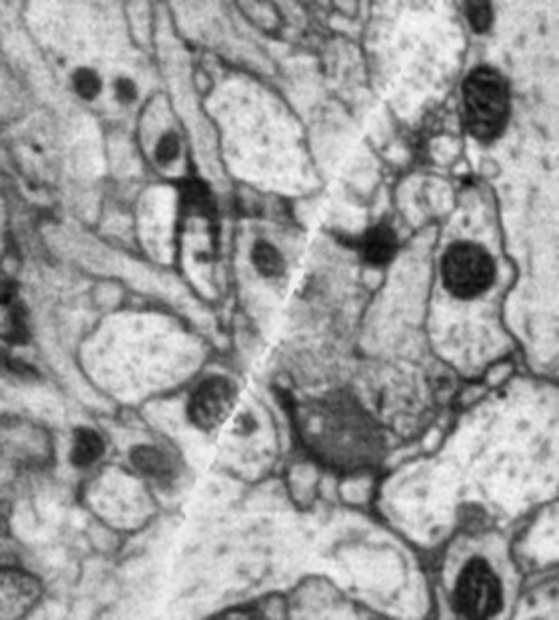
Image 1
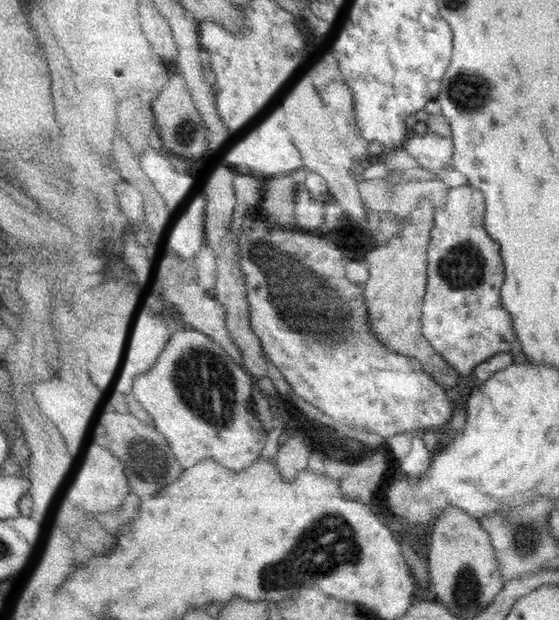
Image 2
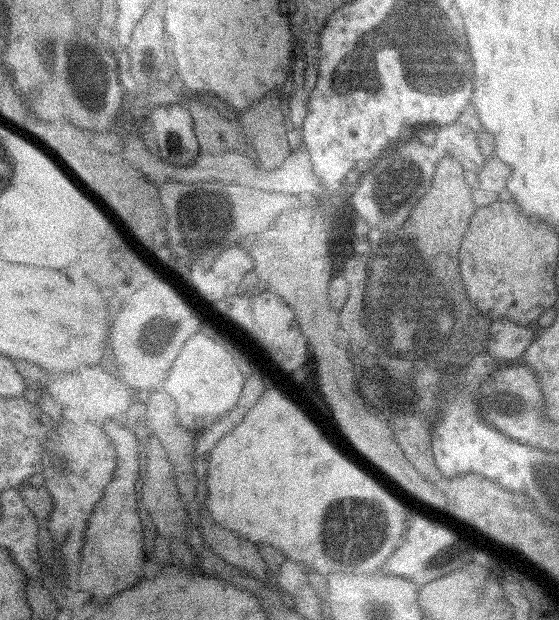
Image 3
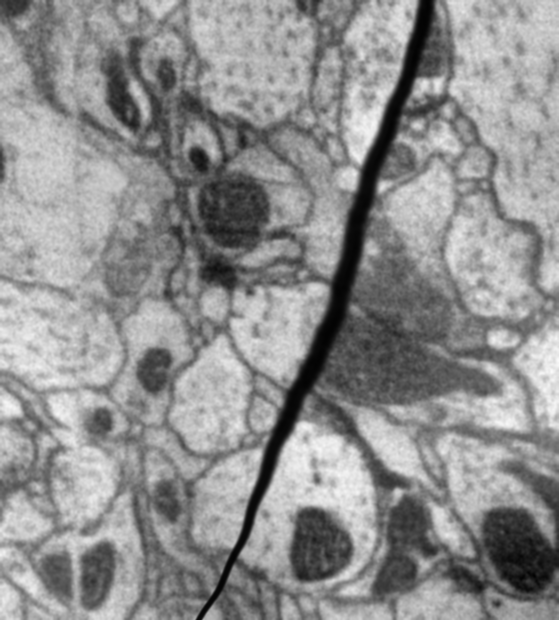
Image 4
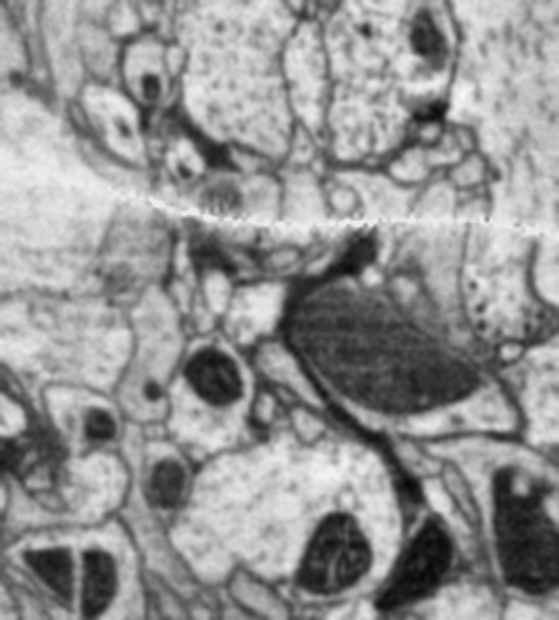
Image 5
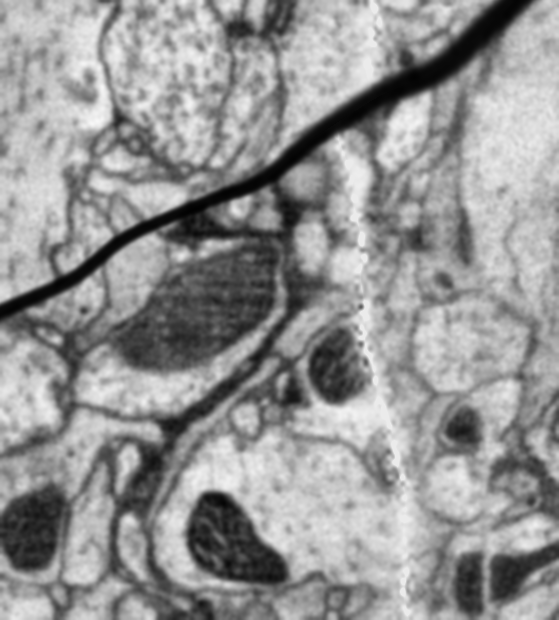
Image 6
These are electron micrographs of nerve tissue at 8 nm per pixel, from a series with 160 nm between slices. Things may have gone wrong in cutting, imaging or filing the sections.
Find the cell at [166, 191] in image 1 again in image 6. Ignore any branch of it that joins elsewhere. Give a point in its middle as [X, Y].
[407, 123]

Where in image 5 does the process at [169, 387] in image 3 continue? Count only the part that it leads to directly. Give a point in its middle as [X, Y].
[212, 399]

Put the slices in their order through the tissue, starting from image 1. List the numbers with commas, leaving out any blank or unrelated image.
1, 2, 6, 5, 4, 3

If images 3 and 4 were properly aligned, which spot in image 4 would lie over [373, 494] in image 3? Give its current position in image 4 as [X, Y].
[342, 505]

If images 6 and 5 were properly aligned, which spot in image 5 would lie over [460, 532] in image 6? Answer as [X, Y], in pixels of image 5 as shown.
[103, 532]

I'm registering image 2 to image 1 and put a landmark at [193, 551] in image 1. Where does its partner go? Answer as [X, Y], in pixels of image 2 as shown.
[181, 553]

